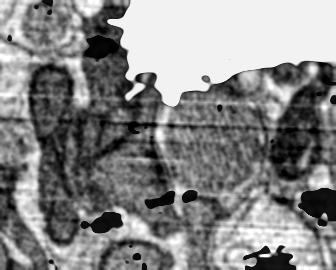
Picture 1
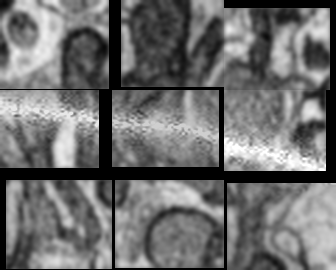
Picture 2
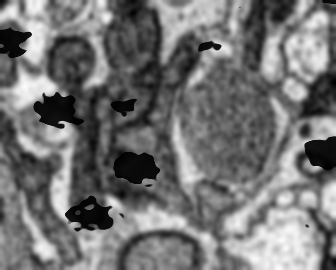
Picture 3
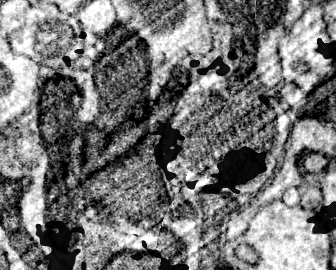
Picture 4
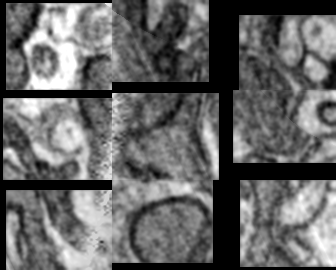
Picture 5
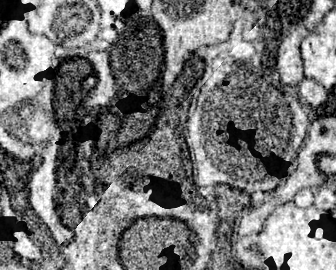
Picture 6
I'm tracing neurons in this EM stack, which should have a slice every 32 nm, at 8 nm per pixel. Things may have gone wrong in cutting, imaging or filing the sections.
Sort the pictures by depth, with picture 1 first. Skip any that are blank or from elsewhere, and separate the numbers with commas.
1, 2, 4, 6, 3, 5

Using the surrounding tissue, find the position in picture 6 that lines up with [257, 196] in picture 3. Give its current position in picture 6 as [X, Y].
[275, 197]

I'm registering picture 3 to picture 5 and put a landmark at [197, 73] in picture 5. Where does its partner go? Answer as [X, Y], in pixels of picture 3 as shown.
[180, 88]

